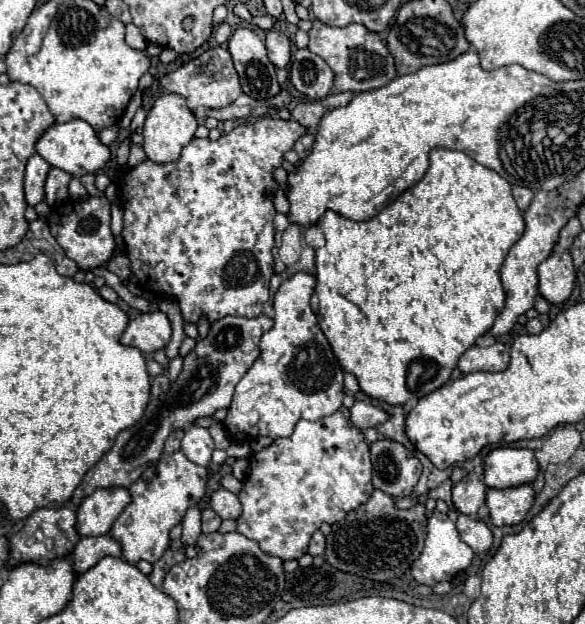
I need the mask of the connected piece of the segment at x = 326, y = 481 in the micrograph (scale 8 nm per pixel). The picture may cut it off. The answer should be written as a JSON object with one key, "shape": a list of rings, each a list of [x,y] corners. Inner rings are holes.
{"shape":[[[339,408],[335,414],[315,422],[299,420],[291,436],[275,438],[271,446],[253,454],[249,464],[249,476],[243,480],[241,492],[237,494],[243,506],[243,512],[237,518],[237,532],[255,540],[265,554],[277,556],[283,562],[305,556],[313,532],[319,530],[323,522],[335,524],[343,520],[351,510],[365,504],[373,492],[369,444],[365,442],[363,432],[349,424],[347,408]]]}

